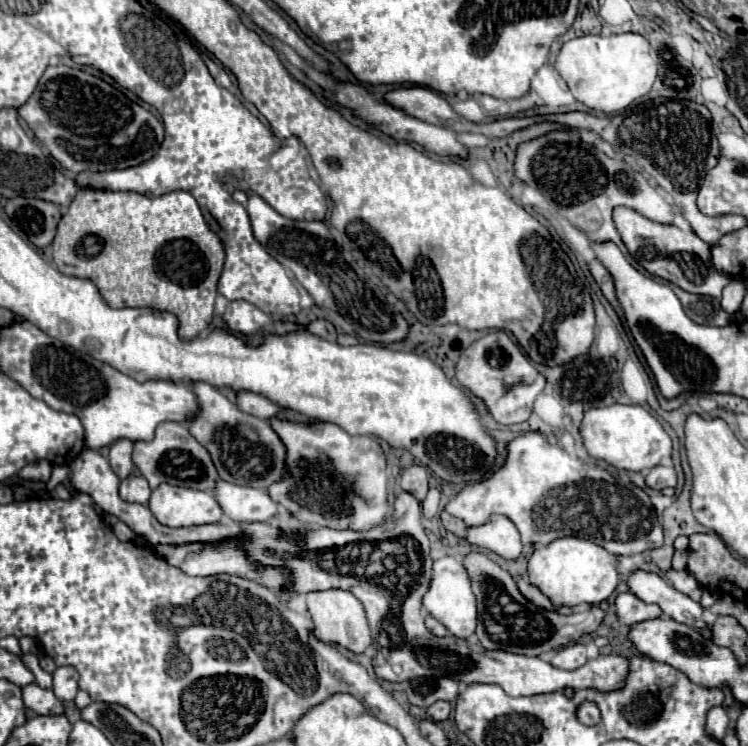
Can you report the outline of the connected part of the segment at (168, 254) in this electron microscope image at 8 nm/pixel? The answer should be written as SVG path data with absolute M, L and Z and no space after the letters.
M81 187L75 195L75 199L69 205L69 211L61 217L59 225L57 225L57 235L53 239L53 261L57 265L57 269L65 275L75 275L75 277L85 277L91 279L101 297L111 305L111 307L153 307L159 311L171 311L179 317L179 337L181 339L193 339L197 337L209 323L213 317L213 299L217 295L217 281L223 269L223 259L225 259L225 251L223 245L219 241L219 237L207 227L197 201L193 199L191 193L187 191L171 191L159 197L149 197L149 195L141 195L135 191L107 191L107 189L91 189L91 187Z

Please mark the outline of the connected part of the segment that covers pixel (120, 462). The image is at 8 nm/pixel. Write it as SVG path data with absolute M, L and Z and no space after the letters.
M121 439L121 441L115 441L111 445L111 469L121 479L125 479L131 473L131 469L133 469L131 453L133 453L133 441Z

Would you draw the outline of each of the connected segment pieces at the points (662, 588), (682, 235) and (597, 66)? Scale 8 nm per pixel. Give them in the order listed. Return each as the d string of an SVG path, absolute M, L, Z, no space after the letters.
M635 571L633 575L629 575L627 585L633 595L637 595L645 603L659 605L663 613L669 615L671 619L683 625L689 625L693 629L707 627L703 621L703 607L691 597L687 597L685 593L673 589L659 575L647 573L647 571Z
M615 207L613 221L615 221L615 227L617 227L625 247L629 249L633 259L645 271L649 271L651 275L657 275L661 279L667 279L689 293L721 297L721 291L729 283L729 277L715 271L715 267L711 263L709 245L705 241L701 241L695 233L683 231L677 225L655 223L629 207Z
M637 33L623 35L585 35L567 41L555 61L555 69L565 79L573 97L589 109L601 113L625 111L635 99L647 95L659 77L659 55L649 41Z

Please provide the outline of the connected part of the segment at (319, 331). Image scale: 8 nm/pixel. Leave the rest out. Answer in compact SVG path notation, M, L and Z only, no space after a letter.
M317 319L317 321L309 323L309 327L307 327L307 329L309 329L311 333L315 333L315 335L319 335L319 337L327 339L327 341L335 341L335 339L337 339L335 327L333 327L329 321L325 321L325 319Z

